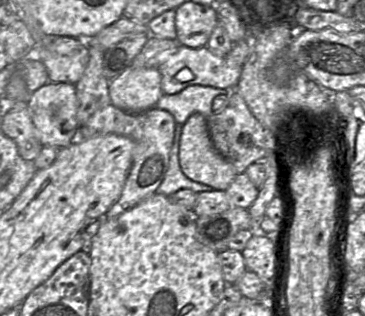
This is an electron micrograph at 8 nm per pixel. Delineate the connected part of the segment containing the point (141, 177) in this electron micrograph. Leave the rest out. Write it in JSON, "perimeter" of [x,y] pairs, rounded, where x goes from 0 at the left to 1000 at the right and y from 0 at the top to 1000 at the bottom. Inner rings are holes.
{"perimeter":[[[301,329],[216,396],[200,449],[225,449],[258,430],[318,424],[356,437],[370,453],[364,516],[345,563],[326,630],[296,661],[290,693],[318,687],[373,652],[405,620],[430,608],[463,519],[482,383],[474,364],[447,345],[416,339],[392,354],[345,354]]]}

